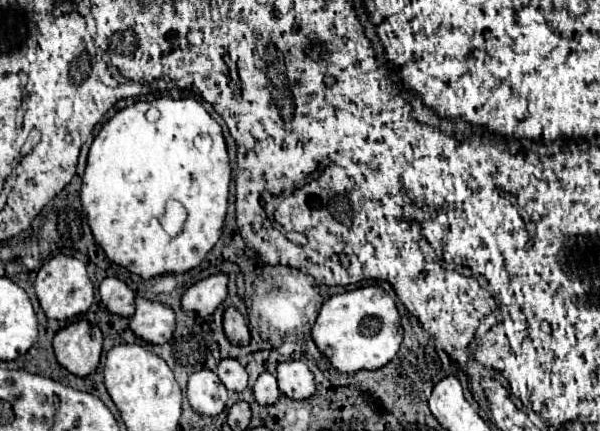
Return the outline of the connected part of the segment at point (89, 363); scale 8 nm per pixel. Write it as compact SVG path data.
M77 320L61 328L53 338L57 362L75 376L89 376L99 366L103 336L99 326Z

